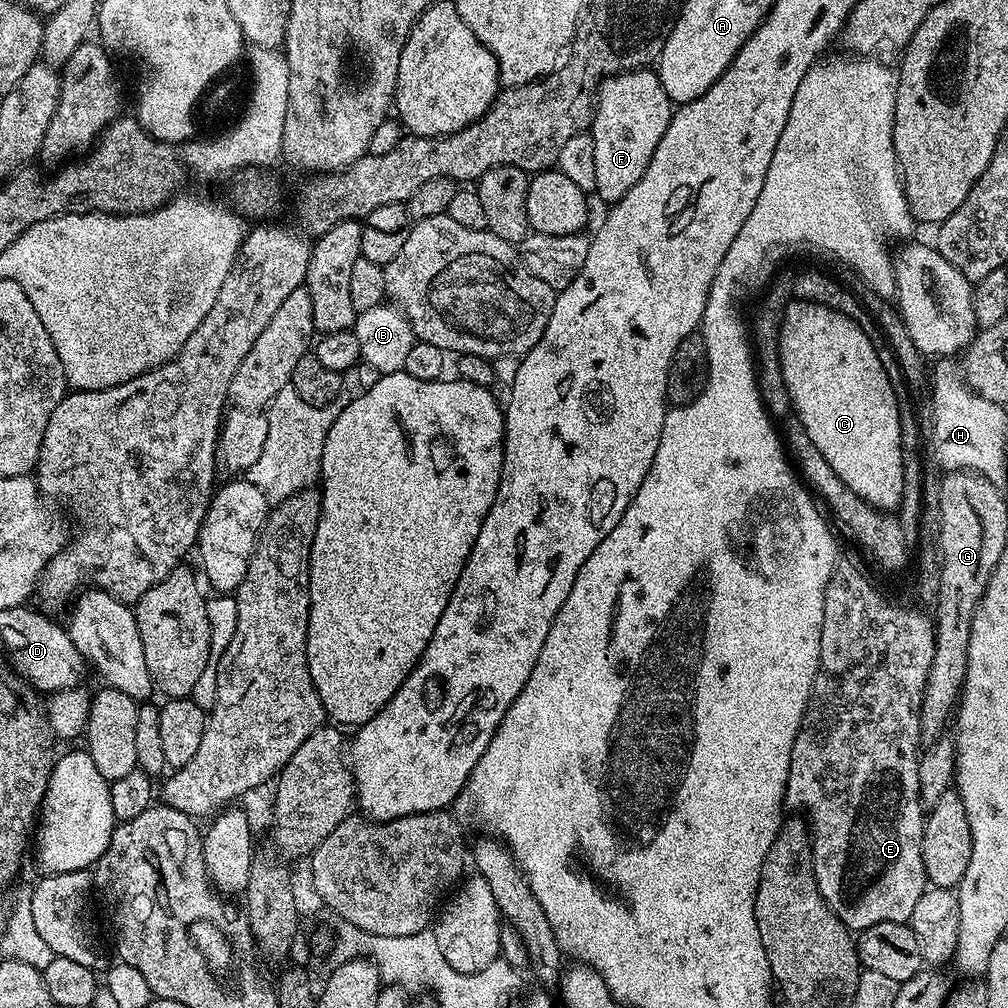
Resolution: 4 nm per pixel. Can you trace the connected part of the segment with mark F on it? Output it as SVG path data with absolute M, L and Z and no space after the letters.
M647 67L633 68L631 72L618 72L614 76L605 76L600 81L596 93L594 115L590 125L590 135L594 142L594 178L596 179L595 195L611 206L622 199L646 174L646 166L650 166L650 158L654 158L654 150L658 150L658 142L662 142L662 134L666 134L666 126L670 126L674 105L666 94L659 75Z

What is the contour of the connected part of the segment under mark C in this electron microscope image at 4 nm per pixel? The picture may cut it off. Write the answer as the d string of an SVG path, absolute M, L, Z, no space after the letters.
M807 298L793 299L785 308L784 319L780 322L780 369L782 378L786 382L791 411L794 413L795 419L802 422L806 434L810 434L810 442L814 442L814 446L818 446L818 454L822 454L822 458L826 458L826 462L830 462L830 470L834 470L834 474L838 478L842 478L842 482L846 486L850 486L850 490L854 490L854 494L861 496L865 504L870 504L877 510L899 509L900 501L904 499L904 446L900 443L902 426L898 414L898 398L894 398L894 386L890 382L890 378L886 378L882 358L878 358L878 350L870 342L870 338L862 330L862 326L858 326L856 320L852 320L846 314L833 308L814 304Z

